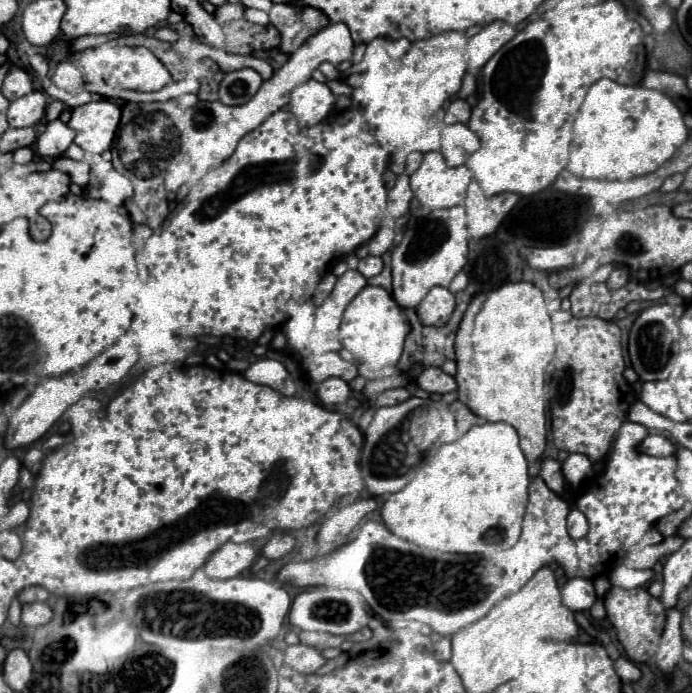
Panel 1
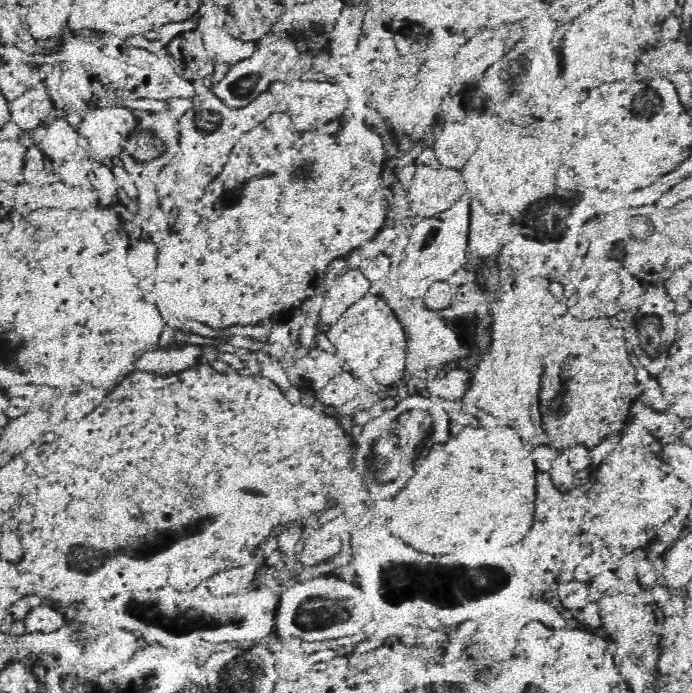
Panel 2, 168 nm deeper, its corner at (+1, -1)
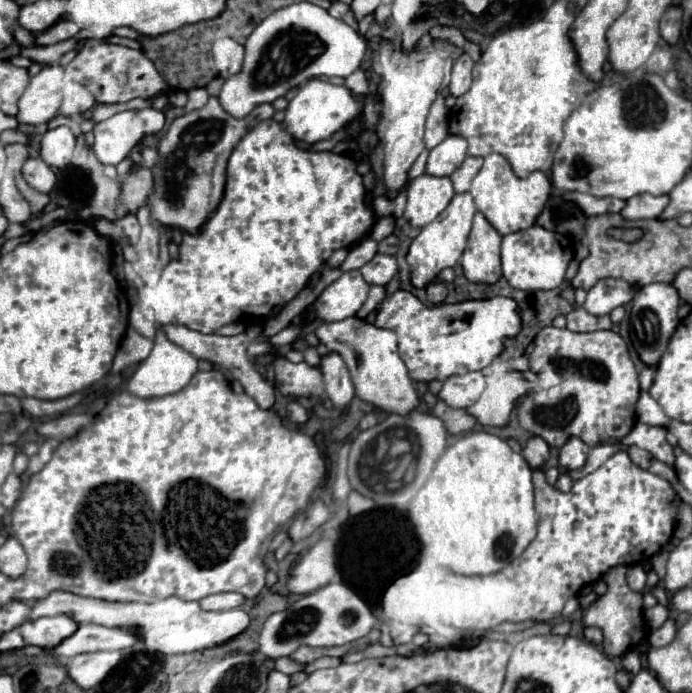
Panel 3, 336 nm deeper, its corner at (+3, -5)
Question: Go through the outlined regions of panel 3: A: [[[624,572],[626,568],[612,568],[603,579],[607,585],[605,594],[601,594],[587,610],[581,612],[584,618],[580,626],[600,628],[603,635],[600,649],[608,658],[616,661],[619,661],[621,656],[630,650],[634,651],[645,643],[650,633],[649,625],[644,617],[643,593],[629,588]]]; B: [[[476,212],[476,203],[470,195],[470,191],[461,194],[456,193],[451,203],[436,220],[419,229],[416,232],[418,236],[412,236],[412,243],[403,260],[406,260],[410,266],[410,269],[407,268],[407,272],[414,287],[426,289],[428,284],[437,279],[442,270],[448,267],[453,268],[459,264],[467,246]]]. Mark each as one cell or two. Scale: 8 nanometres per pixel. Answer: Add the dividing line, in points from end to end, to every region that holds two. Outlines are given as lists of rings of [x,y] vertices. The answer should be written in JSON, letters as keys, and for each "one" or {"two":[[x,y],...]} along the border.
{"A":"one","B":"one"}

